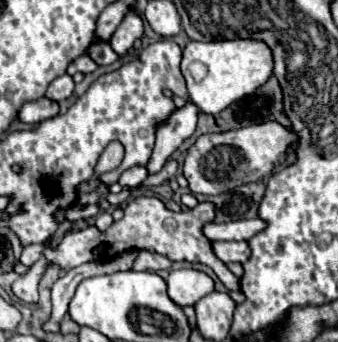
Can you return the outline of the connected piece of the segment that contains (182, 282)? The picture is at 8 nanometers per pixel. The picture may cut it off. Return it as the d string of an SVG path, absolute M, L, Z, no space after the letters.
M194 268L172 270L166 284L168 284L168 296L178 306L196 304L200 298L204 298L206 294L210 294L214 290L212 278Z

